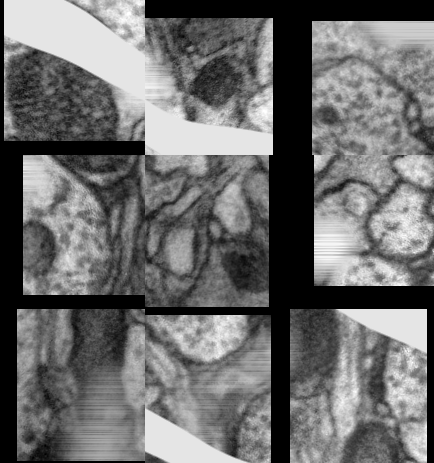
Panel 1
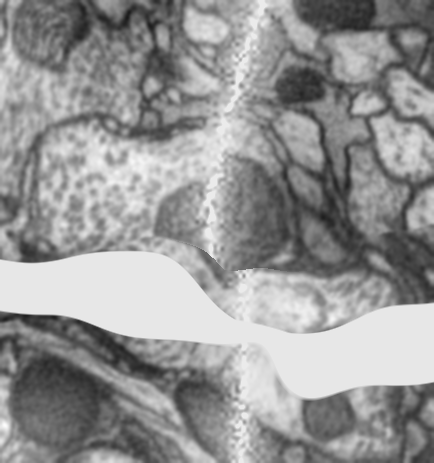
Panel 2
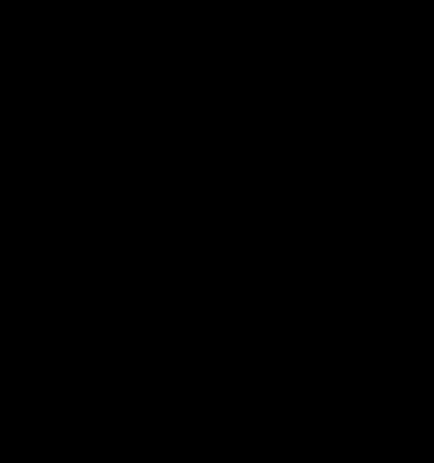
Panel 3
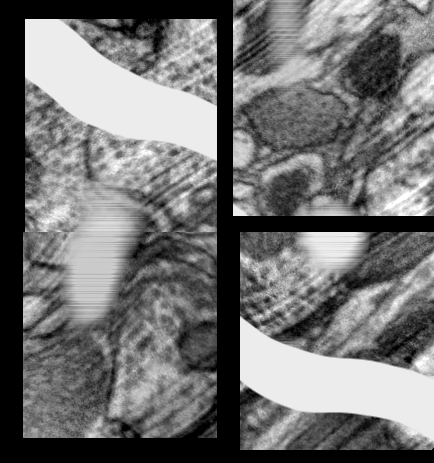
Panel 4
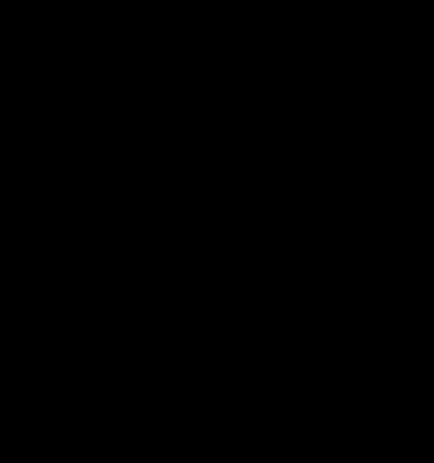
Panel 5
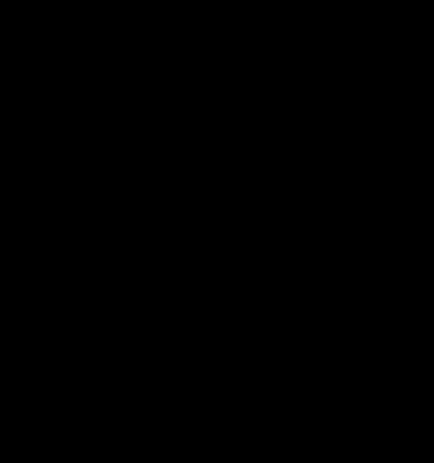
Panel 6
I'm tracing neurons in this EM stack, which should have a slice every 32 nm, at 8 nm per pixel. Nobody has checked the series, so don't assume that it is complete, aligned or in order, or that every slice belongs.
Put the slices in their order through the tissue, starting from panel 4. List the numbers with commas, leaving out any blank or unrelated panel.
4, 2, 1

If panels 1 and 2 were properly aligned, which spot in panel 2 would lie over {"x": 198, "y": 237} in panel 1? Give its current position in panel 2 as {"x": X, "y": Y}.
{"x": 197, "y": 61}

